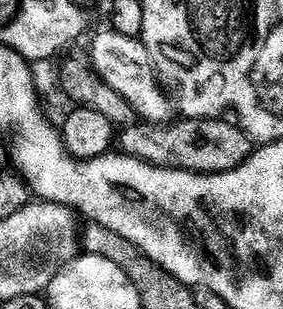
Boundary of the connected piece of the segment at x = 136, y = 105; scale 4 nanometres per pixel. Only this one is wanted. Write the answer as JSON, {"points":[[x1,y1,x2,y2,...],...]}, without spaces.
{"points":[[113,29,106,30,106,33,100,34,94,41,94,51,91,50,91,58,94,65,94,70,101,77,106,84,112,86,112,89,116,93,120,93,122,97,134,109,135,116,138,116,143,122,151,123,154,125,165,124,170,118,170,107,172,111,172,105,170,105,162,93,156,77,152,70,154,70,149,64,147,59,147,50,144,43,139,38,124,36,115,32]]}

